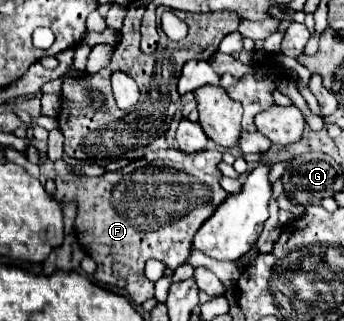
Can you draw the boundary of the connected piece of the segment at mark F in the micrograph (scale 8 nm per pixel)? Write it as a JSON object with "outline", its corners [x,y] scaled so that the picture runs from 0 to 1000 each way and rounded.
{"outline":[[[485,464],[433,470],[422,489],[294,551],[166,551],[154,614],[177,632],[224,632],[218,726],[247,788],[282,819],[270,863],[363,900],[398,950],[439,931],[451,882],[422,863],[422,819],[462,807],[485,838],[544,819],[567,720],[660,614],[637,576],[637,502],[637,470],[532,477]]]}

